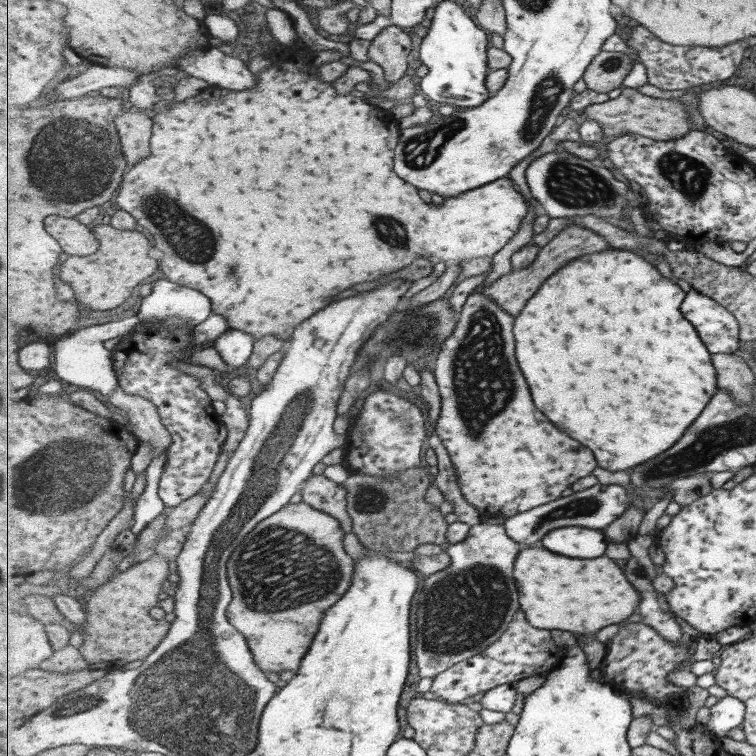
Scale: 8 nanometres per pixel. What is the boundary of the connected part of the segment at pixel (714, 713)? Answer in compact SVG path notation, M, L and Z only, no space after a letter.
M727 695L710 708L706 727L719 738L727 737L733 728L742 727L745 715L746 705L739 698Z

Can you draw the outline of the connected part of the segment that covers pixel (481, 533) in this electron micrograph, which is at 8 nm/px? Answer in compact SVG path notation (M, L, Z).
M479 522L472 526L469 536L457 544L449 544L446 549L452 563L445 569L424 580L422 592L413 599L413 640L414 655L419 665L421 677L434 680L441 672L453 665L471 659L483 652L490 644L497 642L508 630L513 616L519 612L519 588L515 582L515 560L521 552L521 545L515 542L502 525Z

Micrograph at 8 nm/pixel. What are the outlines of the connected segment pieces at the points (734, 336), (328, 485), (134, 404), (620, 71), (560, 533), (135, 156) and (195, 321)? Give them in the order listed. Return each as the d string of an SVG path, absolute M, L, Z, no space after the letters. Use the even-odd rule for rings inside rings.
M691 288L681 310L685 314L685 319L696 326L701 340L704 340L713 354L733 354L741 346L737 318L713 298Z
M323 475L310 477L301 489L302 500L316 509L329 513L340 520L344 533L354 532L354 520L349 514L346 490Z
M119 385L105 402L113 409L127 415L136 436L152 446L154 454L152 459L167 451L173 439L163 424L157 406L150 400L126 393Z
M601 51L584 74L586 86L595 92L607 93L624 85L633 68L632 58L625 52Z
M557 528L549 532L543 546L551 552L573 558L599 558L607 550L605 534L591 528Z
M129 105L126 112L117 117L117 128L130 166L151 154L152 113Z
M157 279L152 291L142 299L137 312L142 324L157 325L167 319L189 319L191 327L207 321L212 312L212 300L201 291Z

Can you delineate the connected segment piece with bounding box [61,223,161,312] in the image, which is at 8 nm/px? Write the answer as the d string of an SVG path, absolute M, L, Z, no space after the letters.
M107 223L94 224L96 237L101 240L99 252L91 256L71 256L63 268L61 278L69 282L81 302L85 302L91 310L109 310L121 306L125 300L135 296L135 288L141 286L143 280L151 278L160 263L151 258L153 244L143 232L118 230Z

